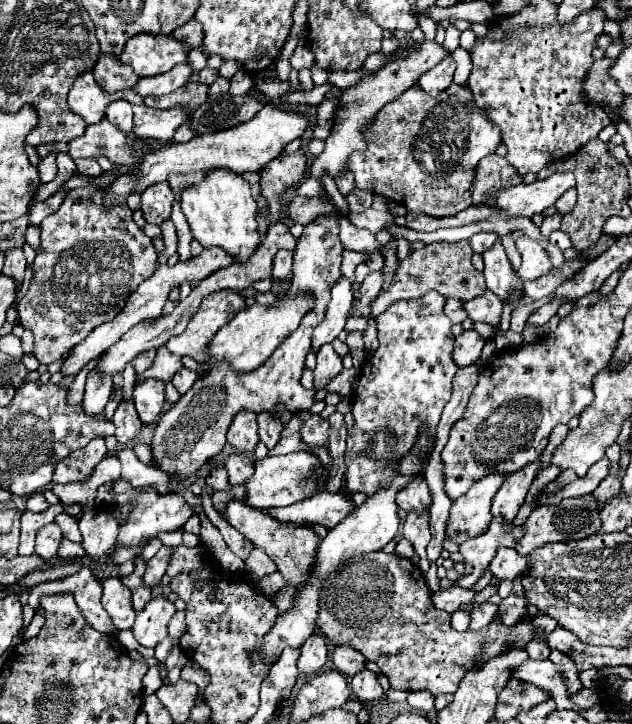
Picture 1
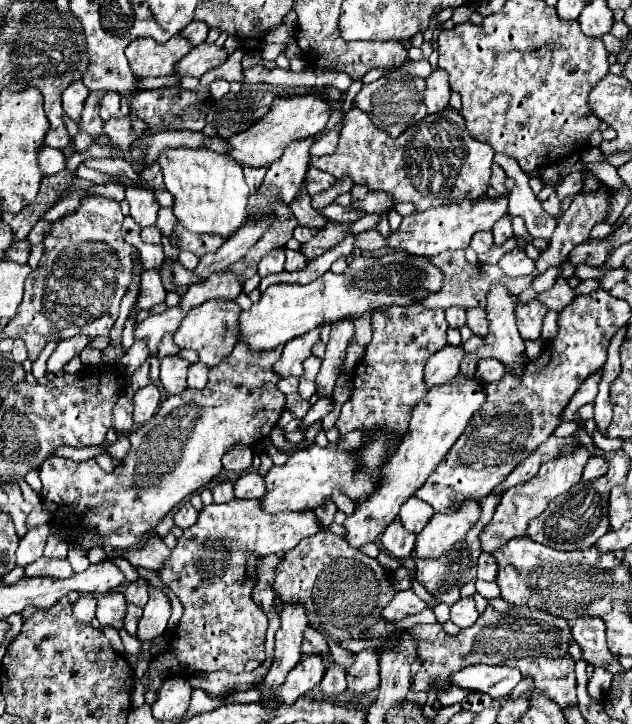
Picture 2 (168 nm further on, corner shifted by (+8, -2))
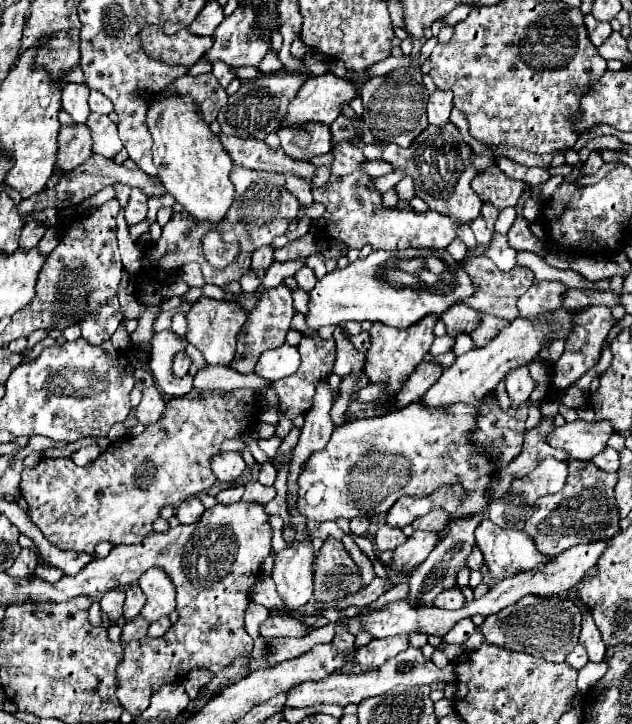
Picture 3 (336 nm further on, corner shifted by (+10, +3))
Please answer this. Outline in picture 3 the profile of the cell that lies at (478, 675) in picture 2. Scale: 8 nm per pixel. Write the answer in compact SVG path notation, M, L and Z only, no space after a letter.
M409 647L401 655L395 655L393 659L387 659L379 669L373 669L373 671L367 671L367 673L361 673L361 675L337 673L337 675L329 675L321 681L301 683L301 685L293 687L287 693L285 707L311 707L311 705L321 705L321 703L345 707L349 703L357 705L361 699L381 695L381 693L393 689L395 685L431 685L431 683L453 683L453 681L455 681L453 663L449 663L445 669L437 669L431 659L423 657L421 649Z

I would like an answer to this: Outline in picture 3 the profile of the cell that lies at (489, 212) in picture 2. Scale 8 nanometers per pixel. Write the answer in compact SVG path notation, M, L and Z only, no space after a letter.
M351 141L335 143L331 149L333 163L329 181L323 187L313 189L315 203L325 205L323 219L327 221L323 237L345 243L349 249L361 249L363 245L371 245L373 251L389 249L409 249L409 247L425 247L425 249L445 249L455 239L455 229L461 225L447 215L439 215L437 211L415 213L411 209L387 209L381 201L381 193L375 189L373 177L369 177L361 165L367 161L363 151Z

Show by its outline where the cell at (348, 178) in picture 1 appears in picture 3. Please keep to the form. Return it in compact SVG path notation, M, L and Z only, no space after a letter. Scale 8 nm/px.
M219 135L223 147L229 151L231 159L237 165L259 169L259 171L277 171L277 173L293 173L303 179L313 179L315 169L311 163L301 163L289 155L285 155L281 149L271 149L269 145L261 141L243 141L233 135Z

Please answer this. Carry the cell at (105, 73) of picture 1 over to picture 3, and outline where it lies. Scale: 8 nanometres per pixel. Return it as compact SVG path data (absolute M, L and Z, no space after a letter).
M83 123L75 127L61 127L57 169L65 175L91 157L91 133Z

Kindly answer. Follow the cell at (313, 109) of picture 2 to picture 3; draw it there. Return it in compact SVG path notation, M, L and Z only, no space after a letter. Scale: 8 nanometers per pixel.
M333 73L311 77L289 103L283 125L299 125L307 121L331 125L341 115L341 107L349 105L355 97L359 97L359 91L347 79Z

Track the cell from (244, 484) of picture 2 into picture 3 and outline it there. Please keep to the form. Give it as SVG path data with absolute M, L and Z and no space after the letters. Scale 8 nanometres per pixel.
M251 481L251 483L247 483L247 485L245 485L243 501L267 505L273 497L275 497L275 487L265 487L265 485L261 485L259 481Z

